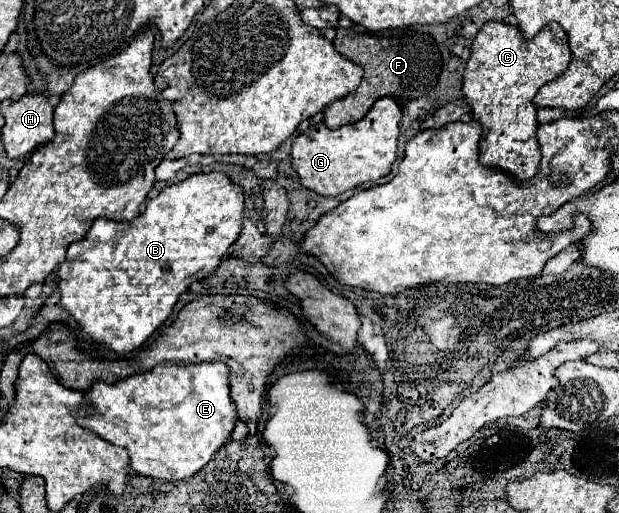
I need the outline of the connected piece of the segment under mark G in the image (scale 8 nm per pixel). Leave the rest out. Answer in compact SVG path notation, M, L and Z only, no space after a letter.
M382 97L366 113L366 117L356 121L356 123L348 123L348 125L342 125L338 129L330 129L324 123L310 125L304 133L300 133L294 139L292 153L290 153L292 169L298 173L298 179L306 189L310 189L310 191L314 191L318 195L326 195L326 197L340 195L340 193L344 193L348 189L354 189L354 187L362 185L362 183L374 183L380 177L390 173L390 167L392 167L392 163L396 159L396 145L398 145L398 135L400 135L400 119L402 119L402 111L400 111L398 103L392 97Z

